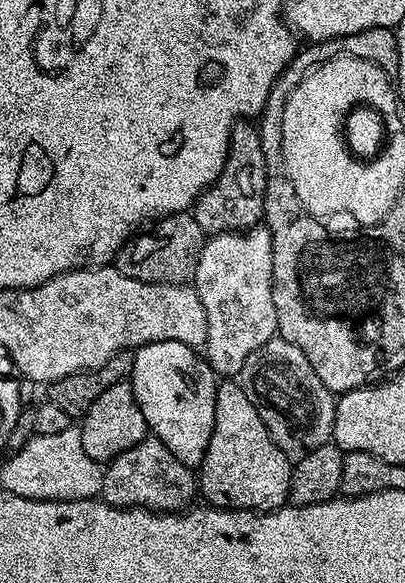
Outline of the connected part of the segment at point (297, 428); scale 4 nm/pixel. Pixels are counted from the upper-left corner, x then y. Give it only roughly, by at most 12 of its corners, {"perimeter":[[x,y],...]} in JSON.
{"perimeter":[[281,336],[236,380],[300,459],[331,441],[335,395]]}

